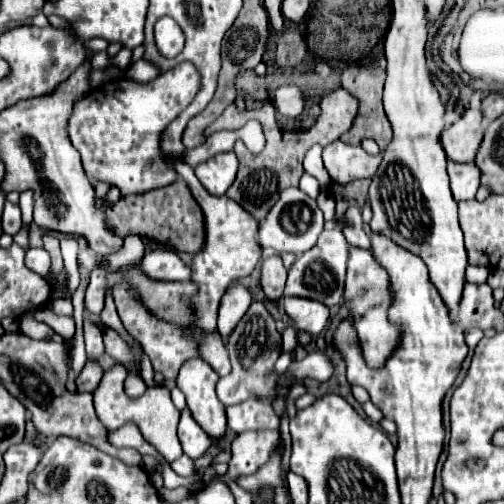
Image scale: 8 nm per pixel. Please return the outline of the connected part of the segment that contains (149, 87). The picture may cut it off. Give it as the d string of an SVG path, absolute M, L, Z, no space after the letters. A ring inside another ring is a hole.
M184 62L184 64L178 64L174 70L160 74L152 82L134 82L128 78L122 78L116 82L108 82L106 86L100 86L92 90L88 96L84 96L82 100L78 100L68 122L68 134L70 134L70 142L82 154L82 166L86 174L94 180L116 184L122 196L134 194L134 192L146 192L146 190L160 188L174 182L176 174L168 168L168 164L162 162L158 152L158 140L162 130L178 116L178 112L182 112L192 102L192 98L198 92L198 82L200 82L200 76L196 68Z

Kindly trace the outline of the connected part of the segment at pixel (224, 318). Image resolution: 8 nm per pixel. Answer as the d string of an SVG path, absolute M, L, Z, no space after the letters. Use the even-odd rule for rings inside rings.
M232 284L228 292L222 296L220 312L218 312L218 332L224 342L232 334L232 328L236 328L236 324L246 314L250 302L252 302L252 296L248 288L244 288L242 284Z

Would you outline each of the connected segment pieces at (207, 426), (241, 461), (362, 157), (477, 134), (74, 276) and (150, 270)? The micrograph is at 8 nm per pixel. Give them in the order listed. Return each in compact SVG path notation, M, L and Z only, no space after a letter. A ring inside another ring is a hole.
M200 358L188 360L188 364L184 364L178 374L178 388L186 396L186 404L192 412L192 418L212 440L224 438L228 428L224 406L214 392L216 380L218 374L208 362Z
M256 430L256 432L242 432L232 442L232 458L228 466L226 480L232 482L240 474L252 474L262 464L266 464L280 444L278 430Z
M336 140L324 148L322 158L328 174L336 182L346 184L354 178L372 178L380 166L382 154L370 156L360 146L348 146Z
M466 108L462 116L440 134L442 148L450 162L472 162L482 142L482 112Z
M66 236L60 240L60 248L62 248L62 256L64 256L64 268L68 270L68 294L72 296L74 288L78 286L78 264L76 264L76 256L78 256L78 242L74 236Z
M166 246L150 250L142 262L140 270L146 278L156 282L186 282L190 278L190 268L178 258L178 254Z

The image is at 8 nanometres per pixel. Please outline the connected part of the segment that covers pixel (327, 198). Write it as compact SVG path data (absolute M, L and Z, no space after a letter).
M320 192L320 196L316 198L322 214L324 214L324 220L332 220L334 218L334 198L328 194L328 192Z

